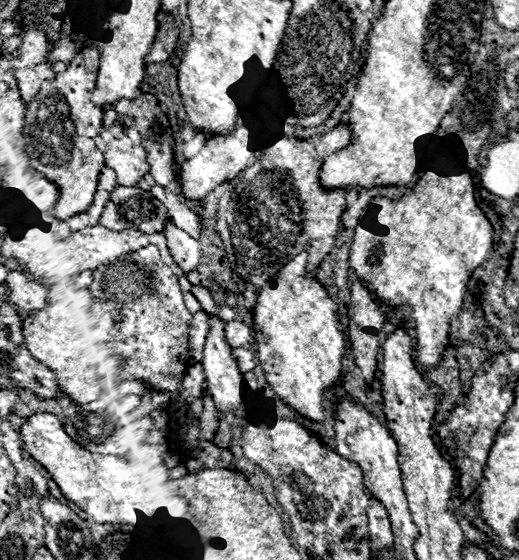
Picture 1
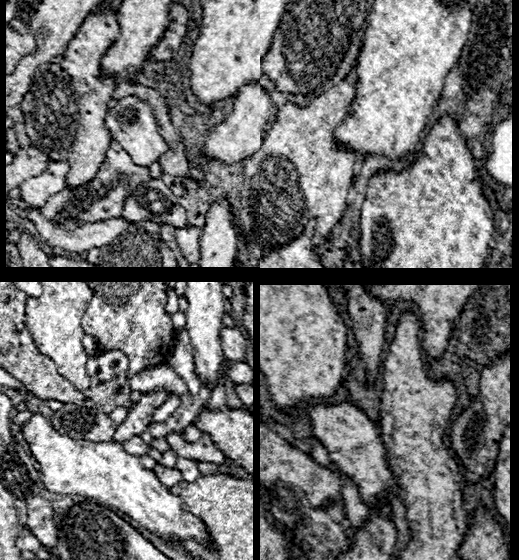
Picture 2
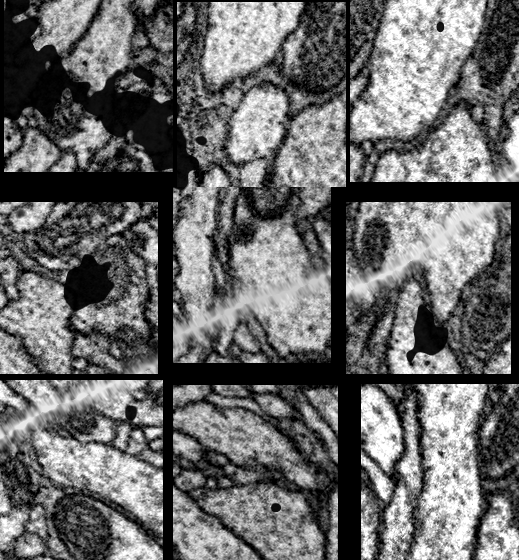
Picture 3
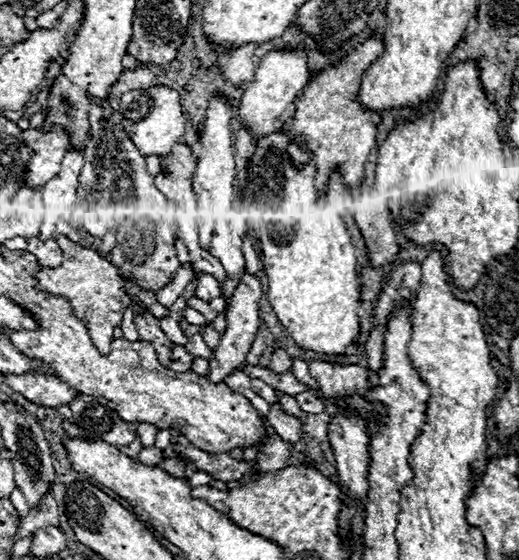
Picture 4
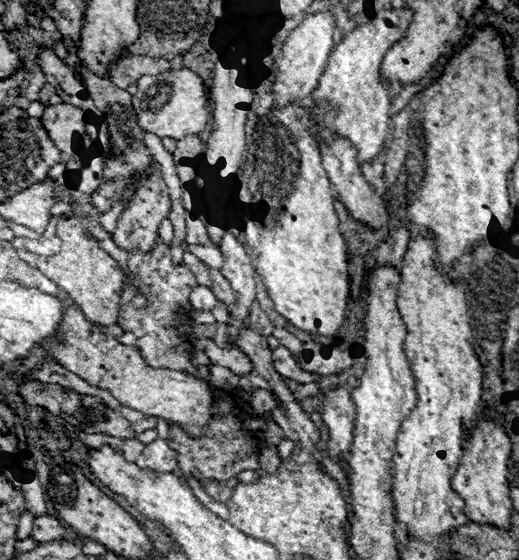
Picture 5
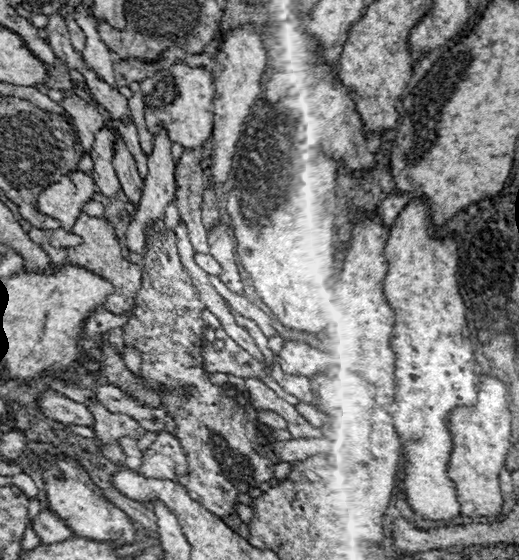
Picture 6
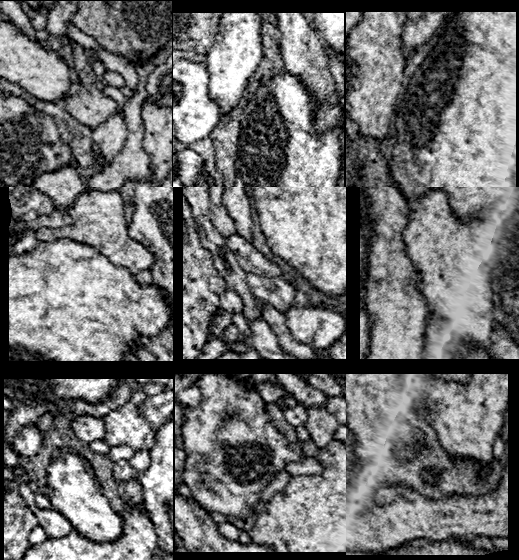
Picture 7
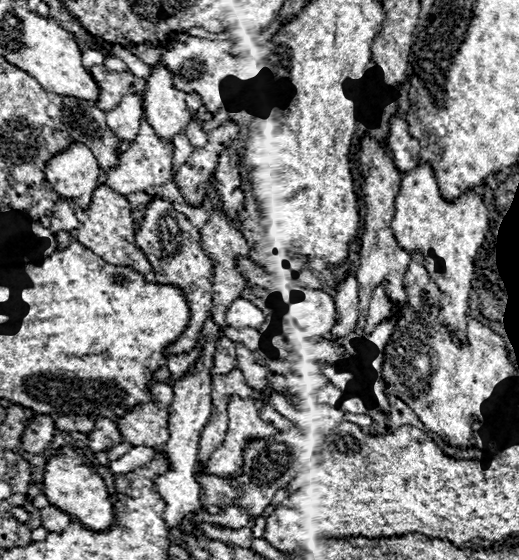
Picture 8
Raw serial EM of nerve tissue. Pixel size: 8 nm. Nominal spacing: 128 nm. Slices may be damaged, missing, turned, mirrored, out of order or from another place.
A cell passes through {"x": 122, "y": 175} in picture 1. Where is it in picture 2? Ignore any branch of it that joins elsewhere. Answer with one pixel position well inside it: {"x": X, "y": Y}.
{"x": 131, "y": 124}

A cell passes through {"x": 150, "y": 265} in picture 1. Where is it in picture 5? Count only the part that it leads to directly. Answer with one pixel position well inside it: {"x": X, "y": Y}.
{"x": 138, "y": 229}

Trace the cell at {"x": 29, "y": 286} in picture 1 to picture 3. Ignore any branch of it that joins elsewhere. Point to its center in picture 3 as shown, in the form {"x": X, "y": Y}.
{"x": 8, "y": 267}

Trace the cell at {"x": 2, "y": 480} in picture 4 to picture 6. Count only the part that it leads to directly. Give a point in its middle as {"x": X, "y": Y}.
{"x": 11, "y": 445}

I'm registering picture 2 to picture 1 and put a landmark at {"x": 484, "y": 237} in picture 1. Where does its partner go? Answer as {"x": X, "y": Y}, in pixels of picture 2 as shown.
{"x": 481, "y": 250}

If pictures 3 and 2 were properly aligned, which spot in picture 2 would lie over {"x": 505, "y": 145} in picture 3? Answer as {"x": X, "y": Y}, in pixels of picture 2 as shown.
{"x": 498, "y": 137}

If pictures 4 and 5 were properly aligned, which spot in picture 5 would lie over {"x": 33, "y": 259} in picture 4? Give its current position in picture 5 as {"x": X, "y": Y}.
{"x": 25, "y": 256}

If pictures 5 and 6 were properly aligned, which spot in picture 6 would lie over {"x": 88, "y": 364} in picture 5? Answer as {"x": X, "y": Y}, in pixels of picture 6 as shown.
{"x": 85, "y": 369}

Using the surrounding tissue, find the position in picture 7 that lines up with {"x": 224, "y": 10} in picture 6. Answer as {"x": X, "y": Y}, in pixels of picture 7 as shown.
{"x": 215, "y": 20}

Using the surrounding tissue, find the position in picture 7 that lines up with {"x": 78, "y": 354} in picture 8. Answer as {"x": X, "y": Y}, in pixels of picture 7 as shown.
{"x": 75, "y": 334}

